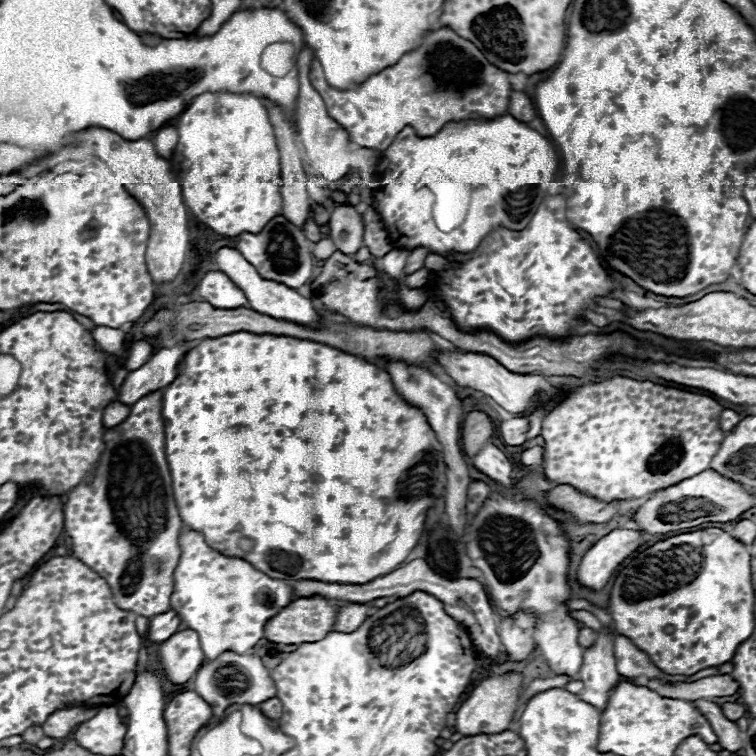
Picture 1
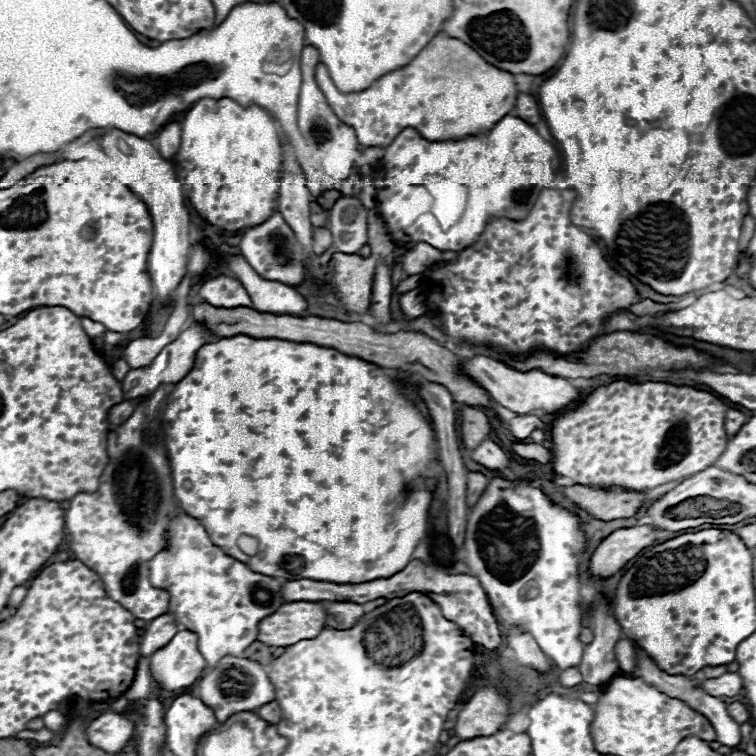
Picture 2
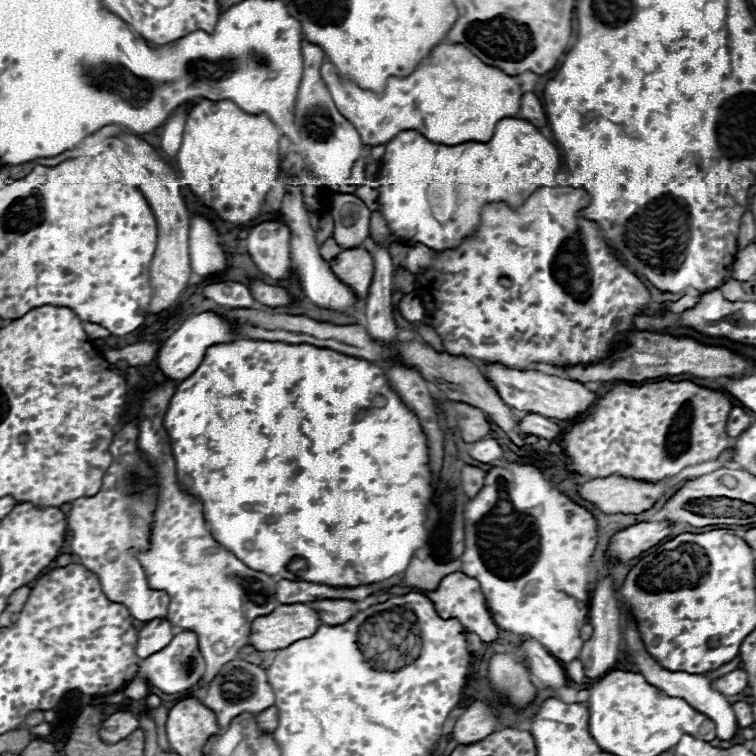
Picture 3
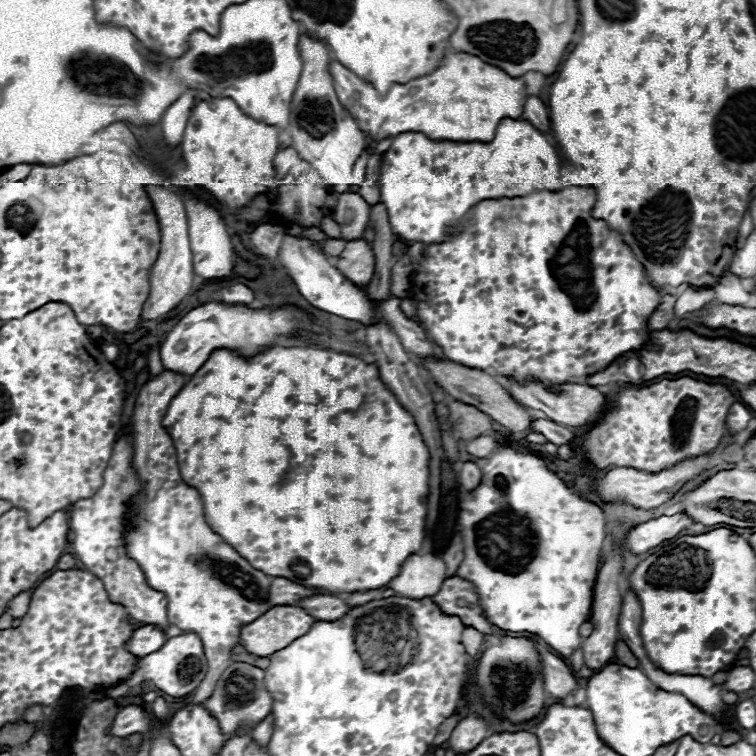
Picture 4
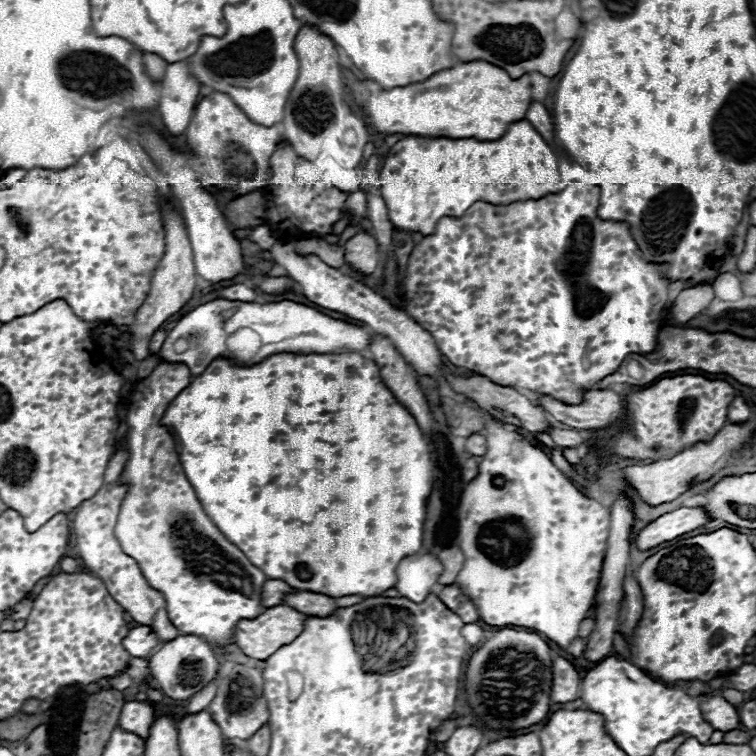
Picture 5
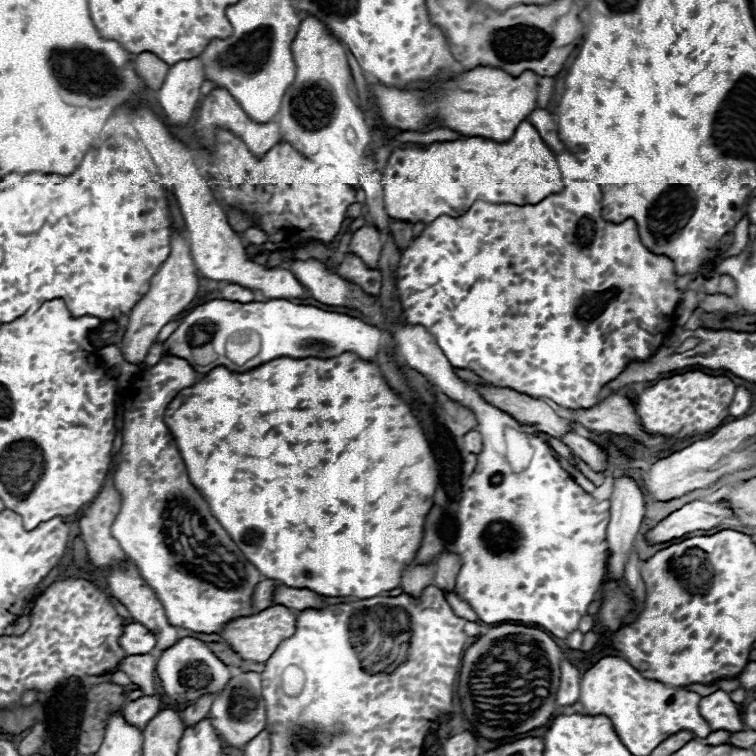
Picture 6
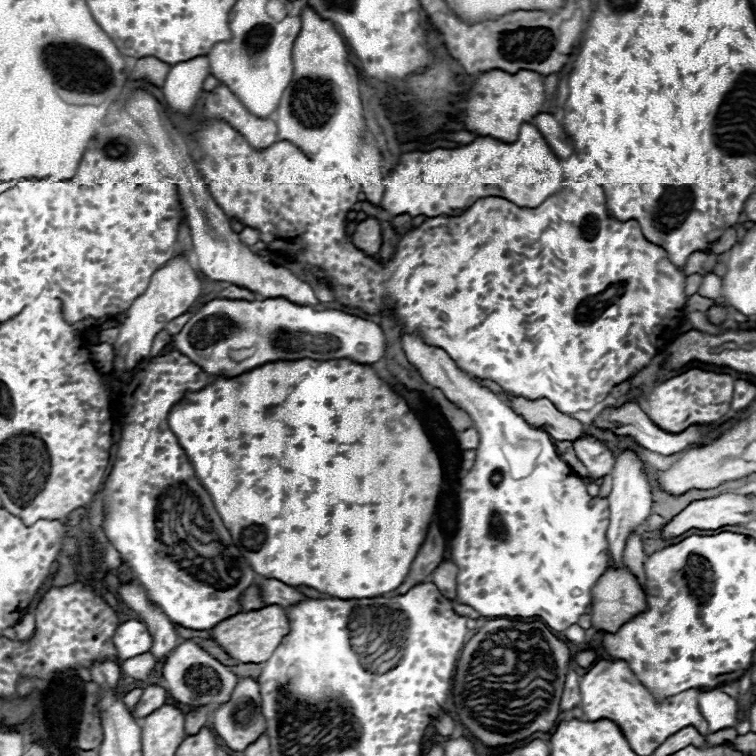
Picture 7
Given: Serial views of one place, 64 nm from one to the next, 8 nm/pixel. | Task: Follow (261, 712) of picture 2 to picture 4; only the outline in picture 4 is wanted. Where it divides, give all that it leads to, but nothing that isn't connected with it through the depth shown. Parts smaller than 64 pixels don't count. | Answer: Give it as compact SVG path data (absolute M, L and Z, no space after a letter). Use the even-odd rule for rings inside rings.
M272 714L266 716L252 732L252 740L258 742L260 746L266 746L270 742L270 736L272 736L272 730L274 730L274 722L272 722Z

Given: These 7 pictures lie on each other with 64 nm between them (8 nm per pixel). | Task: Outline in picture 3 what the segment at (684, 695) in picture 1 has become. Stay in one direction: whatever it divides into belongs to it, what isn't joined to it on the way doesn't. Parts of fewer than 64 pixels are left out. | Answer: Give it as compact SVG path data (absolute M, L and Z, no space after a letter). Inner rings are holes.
M738 668L738 670L734 670L734 672L718 678L718 680L712 680L712 688L726 694L726 696L740 694L746 690L746 686L748 686L748 674L742 668Z

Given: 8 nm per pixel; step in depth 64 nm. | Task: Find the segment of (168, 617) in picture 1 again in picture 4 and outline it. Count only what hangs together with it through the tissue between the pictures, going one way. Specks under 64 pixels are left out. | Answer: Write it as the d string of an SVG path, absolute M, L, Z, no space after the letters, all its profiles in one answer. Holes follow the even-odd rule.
M148 624L148 626L142 626L142 628L134 630L132 638L128 640L128 650L136 658L144 658L144 656L160 650L166 640L168 640L168 636L160 628Z

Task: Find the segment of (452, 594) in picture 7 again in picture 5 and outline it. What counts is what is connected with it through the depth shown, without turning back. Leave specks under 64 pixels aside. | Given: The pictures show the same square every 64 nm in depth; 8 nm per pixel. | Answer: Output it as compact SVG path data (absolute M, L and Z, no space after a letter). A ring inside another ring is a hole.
M452 546L450 550L442 550L442 552L438 554L438 560L440 560L442 566L444 566L444 570L442 570L438 582L440 582L442 586L454 584L458 572L460 572L460 568L462 568L464 554L458 550L458 546Z

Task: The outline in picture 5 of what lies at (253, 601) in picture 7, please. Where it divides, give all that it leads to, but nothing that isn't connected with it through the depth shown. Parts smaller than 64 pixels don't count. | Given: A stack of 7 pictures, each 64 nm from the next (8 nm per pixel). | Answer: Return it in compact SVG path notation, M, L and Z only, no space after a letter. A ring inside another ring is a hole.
M268 580L264 582L264 590L262 590L262 606L264 608L272 608L276 604L280 604L282 596L288 594L288 592L296 592L294 588L290 588L286 582L282 580Z

